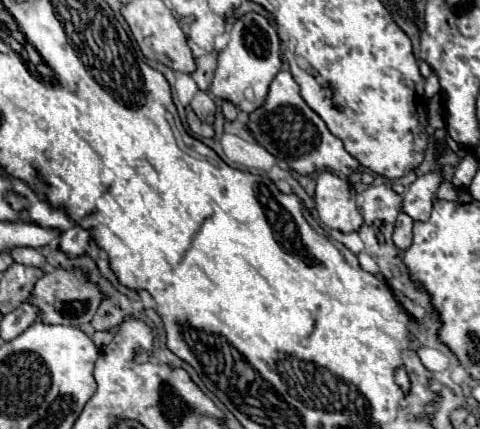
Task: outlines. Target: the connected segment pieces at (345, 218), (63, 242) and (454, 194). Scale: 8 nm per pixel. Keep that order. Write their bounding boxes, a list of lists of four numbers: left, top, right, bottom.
[[316,172,362,232],[60,226,90,258],[436,182,458,200]]

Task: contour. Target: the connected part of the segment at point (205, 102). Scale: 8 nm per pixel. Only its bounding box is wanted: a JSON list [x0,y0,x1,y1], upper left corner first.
[190,92,216,124]

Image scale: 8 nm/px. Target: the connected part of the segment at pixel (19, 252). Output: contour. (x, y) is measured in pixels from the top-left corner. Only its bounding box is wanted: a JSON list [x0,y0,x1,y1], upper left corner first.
[10,248,46,268]

